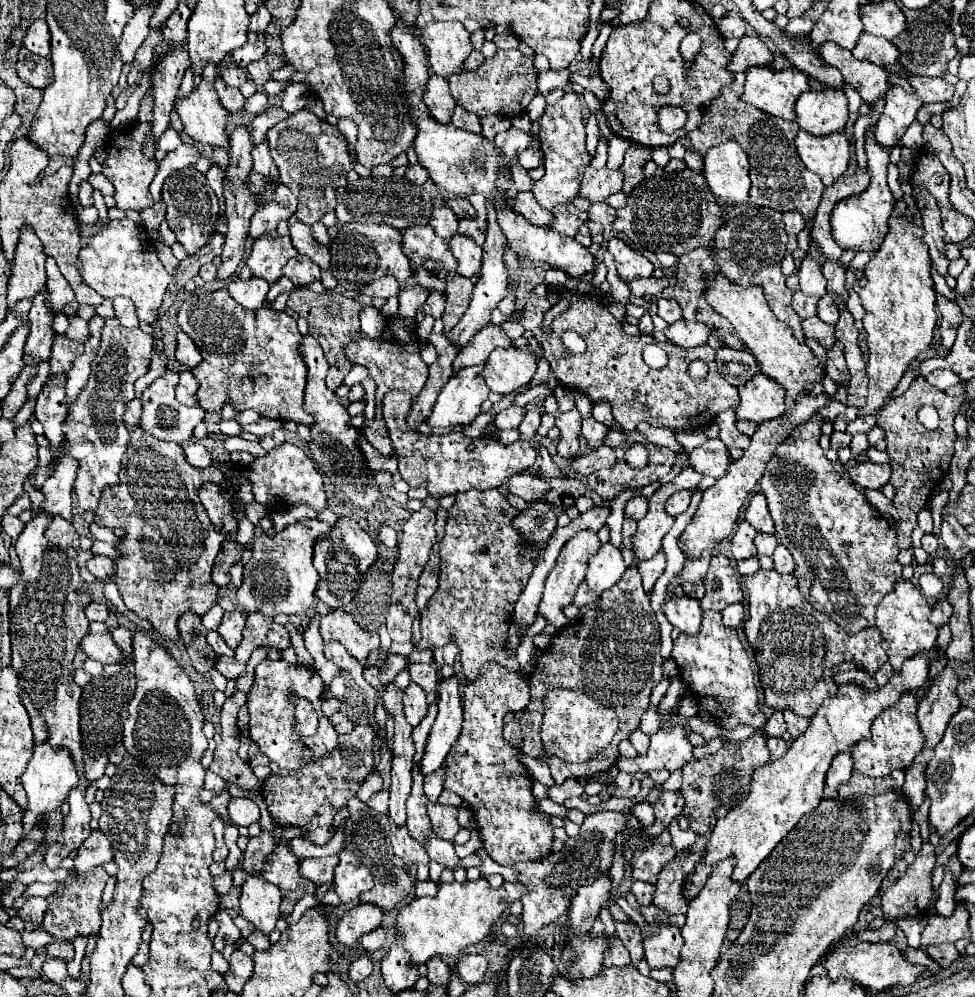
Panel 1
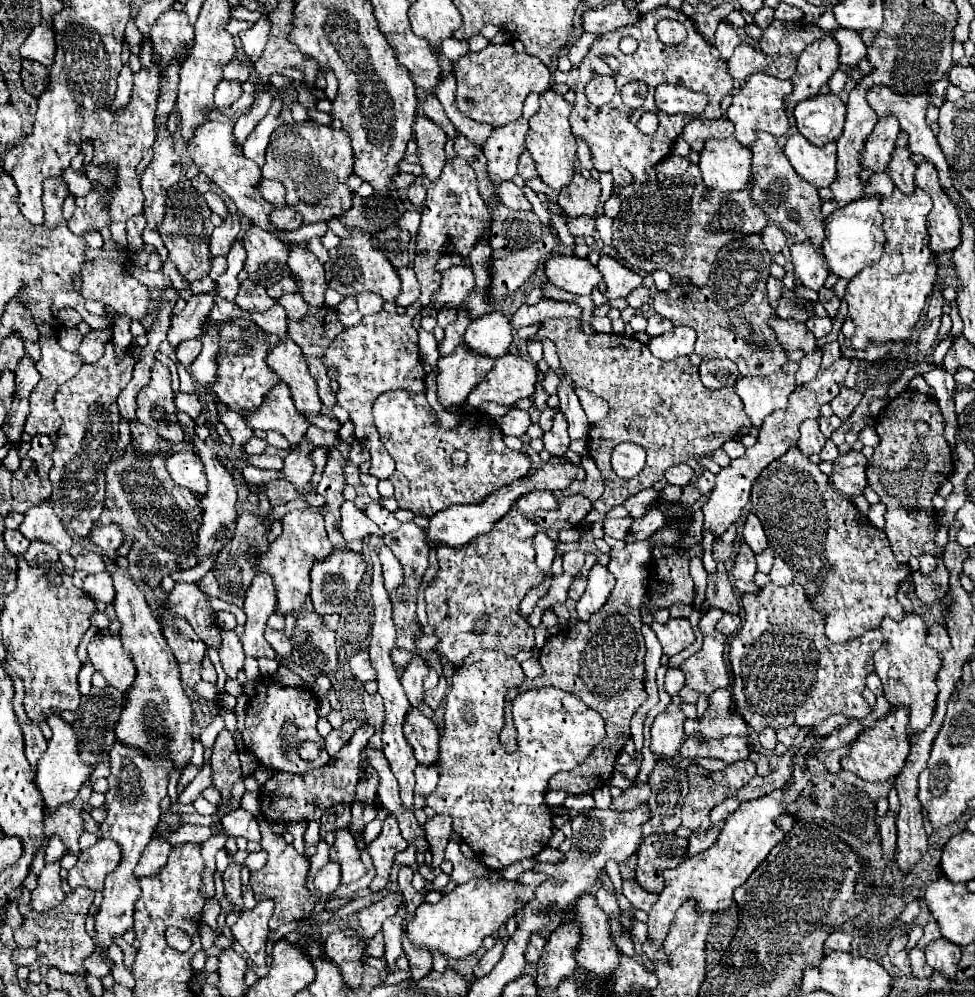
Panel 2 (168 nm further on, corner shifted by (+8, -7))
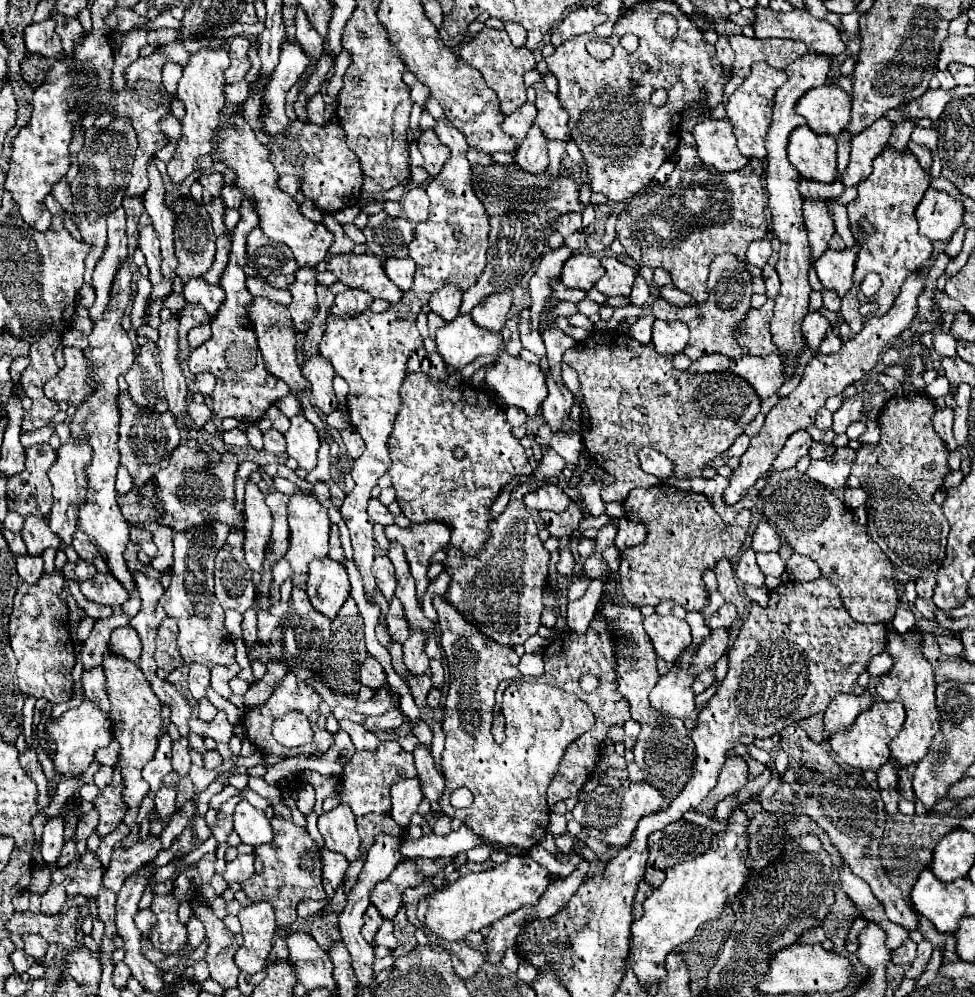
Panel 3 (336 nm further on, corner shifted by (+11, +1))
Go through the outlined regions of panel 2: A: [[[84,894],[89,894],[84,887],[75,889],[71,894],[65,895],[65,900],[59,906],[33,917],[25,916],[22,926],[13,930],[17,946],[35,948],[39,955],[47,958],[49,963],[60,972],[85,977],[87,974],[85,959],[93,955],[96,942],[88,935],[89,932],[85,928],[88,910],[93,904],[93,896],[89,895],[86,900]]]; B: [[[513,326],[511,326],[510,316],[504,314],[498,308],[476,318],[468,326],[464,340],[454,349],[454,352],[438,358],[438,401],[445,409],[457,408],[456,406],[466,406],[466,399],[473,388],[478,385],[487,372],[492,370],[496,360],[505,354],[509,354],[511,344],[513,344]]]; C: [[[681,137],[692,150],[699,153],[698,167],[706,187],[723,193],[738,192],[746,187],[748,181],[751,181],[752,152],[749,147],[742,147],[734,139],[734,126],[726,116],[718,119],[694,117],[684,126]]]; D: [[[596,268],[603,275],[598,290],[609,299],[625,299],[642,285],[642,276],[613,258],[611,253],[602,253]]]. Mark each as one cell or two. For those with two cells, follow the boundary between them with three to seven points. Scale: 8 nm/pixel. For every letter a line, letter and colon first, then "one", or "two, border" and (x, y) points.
A: two, border (22, 926), (23, 929), (37, 938), (35, 948)
B: two, border (462, 341), (477, 353), (497, 358)
C: two, border (733, 135), (717, 138), (710, 137), (702, 145), (699, 153)
D: one

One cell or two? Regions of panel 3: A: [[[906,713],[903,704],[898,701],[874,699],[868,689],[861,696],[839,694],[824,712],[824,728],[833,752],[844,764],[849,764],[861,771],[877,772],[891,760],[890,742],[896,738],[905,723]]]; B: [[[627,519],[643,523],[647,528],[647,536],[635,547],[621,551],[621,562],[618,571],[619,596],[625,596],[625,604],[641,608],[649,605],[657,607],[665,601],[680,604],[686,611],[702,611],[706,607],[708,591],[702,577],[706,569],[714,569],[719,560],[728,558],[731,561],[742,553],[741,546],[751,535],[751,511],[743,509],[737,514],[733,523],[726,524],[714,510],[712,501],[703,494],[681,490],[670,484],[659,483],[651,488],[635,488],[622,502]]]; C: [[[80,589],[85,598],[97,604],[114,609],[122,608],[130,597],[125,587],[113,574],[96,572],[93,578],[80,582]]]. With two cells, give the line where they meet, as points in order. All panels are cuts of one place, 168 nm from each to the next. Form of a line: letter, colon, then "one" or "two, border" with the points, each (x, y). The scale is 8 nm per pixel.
A: two, border (874, 699), (869, 707), (864, 709), (848, 728), (836, 731), (829, 736)
B: one
C: one

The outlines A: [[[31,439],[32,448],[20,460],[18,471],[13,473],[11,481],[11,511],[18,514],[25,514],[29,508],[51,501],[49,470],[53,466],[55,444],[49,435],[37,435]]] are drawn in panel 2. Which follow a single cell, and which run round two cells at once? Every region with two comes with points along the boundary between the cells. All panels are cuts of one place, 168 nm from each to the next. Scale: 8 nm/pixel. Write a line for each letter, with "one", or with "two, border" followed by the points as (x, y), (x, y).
A: one

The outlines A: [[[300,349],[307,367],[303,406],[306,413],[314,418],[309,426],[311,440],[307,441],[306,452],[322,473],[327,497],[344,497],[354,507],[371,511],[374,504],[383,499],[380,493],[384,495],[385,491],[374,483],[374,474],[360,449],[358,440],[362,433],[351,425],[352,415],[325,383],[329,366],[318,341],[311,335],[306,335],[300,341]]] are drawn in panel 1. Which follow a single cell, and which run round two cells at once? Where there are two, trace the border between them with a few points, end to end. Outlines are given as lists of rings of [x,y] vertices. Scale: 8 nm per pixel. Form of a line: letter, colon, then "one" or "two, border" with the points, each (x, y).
A: one

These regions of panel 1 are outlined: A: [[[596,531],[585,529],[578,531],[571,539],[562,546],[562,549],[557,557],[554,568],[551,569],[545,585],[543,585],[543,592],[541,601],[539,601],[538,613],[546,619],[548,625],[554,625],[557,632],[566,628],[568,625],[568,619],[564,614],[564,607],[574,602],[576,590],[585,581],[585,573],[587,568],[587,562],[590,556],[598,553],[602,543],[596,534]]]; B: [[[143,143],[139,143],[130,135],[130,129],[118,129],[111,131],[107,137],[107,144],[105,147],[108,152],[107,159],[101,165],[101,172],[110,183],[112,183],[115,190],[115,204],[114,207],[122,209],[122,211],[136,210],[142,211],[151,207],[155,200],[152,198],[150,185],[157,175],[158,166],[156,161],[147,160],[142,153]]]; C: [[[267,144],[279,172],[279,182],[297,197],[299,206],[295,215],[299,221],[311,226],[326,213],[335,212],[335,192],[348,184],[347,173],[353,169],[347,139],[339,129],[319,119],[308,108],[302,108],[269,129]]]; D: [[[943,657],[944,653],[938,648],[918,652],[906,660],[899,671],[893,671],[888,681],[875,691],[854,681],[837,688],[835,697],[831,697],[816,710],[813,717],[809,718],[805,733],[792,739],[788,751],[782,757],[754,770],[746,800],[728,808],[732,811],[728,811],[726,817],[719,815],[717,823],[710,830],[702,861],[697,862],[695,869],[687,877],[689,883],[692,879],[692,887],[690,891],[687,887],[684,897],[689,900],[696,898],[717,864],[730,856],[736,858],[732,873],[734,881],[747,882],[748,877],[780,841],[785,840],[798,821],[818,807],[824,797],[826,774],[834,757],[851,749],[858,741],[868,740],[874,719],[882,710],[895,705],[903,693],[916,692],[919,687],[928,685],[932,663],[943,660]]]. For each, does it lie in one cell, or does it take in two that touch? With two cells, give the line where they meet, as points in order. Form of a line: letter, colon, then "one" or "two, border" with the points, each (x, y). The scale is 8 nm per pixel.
A: one
B: one
C: one
D: one

